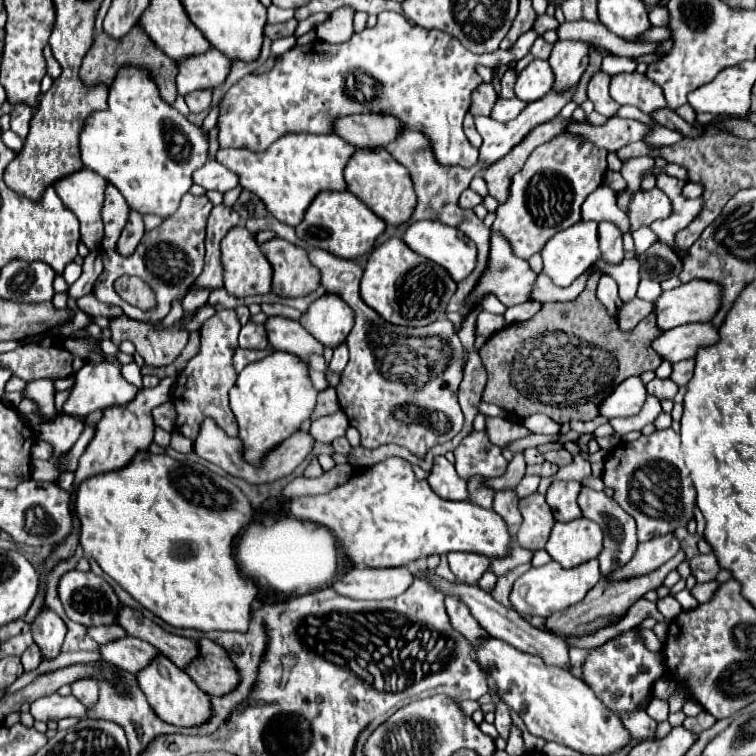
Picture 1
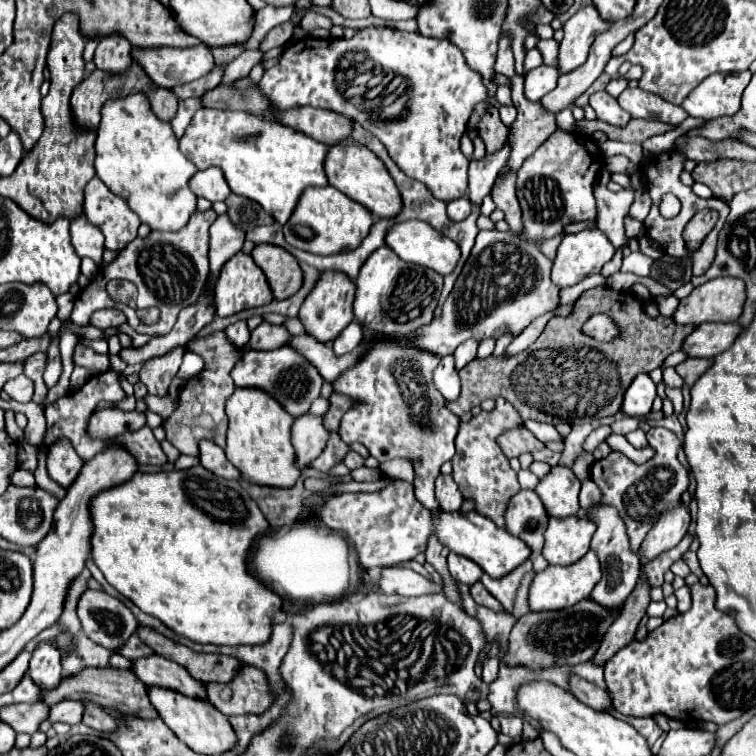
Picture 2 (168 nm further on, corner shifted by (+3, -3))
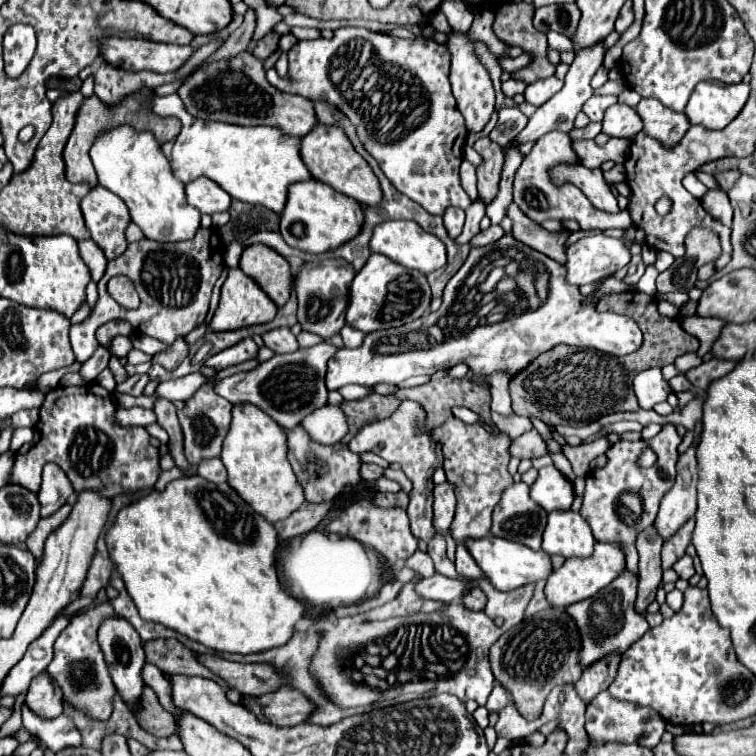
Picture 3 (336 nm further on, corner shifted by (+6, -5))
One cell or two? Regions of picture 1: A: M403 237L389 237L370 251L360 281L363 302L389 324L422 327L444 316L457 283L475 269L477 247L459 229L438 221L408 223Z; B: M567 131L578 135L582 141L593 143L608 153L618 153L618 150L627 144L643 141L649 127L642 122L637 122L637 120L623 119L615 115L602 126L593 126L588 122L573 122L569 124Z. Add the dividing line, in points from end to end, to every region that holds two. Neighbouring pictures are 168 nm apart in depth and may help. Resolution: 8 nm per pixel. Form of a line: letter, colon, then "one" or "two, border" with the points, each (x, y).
A: two, border (402, 238), (402, 241), (413, 251), (438, 263), (455, 282)
B: one

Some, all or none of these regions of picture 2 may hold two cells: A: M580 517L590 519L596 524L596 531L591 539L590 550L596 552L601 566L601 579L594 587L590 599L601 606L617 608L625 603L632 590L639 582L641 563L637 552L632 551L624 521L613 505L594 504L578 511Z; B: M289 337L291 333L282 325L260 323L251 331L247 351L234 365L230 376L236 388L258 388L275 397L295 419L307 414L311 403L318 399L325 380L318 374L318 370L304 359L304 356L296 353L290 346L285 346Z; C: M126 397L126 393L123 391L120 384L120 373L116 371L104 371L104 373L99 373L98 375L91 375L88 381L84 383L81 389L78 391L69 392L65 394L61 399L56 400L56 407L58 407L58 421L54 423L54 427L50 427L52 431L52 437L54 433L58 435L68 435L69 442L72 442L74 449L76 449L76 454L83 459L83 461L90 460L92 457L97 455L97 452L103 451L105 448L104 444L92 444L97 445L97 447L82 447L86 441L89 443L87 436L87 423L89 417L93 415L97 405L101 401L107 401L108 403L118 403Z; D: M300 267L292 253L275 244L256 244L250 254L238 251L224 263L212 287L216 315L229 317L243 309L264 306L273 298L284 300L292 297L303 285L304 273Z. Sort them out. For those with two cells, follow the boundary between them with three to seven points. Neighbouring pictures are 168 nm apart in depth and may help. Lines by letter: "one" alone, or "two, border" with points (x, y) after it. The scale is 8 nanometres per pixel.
A: one
B: two, border (284, 346), (270, 350), (247, 348)
C: one
D: two, border (250, 254), (255, 264), (265, 276), (273, 297)

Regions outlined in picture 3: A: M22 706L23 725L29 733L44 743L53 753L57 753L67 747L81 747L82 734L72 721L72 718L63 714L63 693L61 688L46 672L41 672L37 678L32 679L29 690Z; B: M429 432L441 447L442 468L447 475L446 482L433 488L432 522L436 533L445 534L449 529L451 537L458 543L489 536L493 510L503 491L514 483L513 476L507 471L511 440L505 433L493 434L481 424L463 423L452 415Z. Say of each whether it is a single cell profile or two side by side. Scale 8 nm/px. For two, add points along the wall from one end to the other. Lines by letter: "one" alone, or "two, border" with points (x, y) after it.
A: two, border (24, 704), (35, 713), (48, 719), (62, 714)
B: two, border (446, 482), (453, 487), (455, 496), (455, 512), (449, 529)

